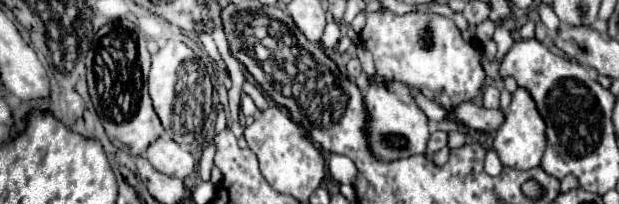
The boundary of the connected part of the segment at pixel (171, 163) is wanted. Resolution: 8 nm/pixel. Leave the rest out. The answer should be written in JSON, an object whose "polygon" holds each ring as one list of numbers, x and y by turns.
{"polygon":[[167,135,153,141,147,147,145,157,157,171,177,177,177,179,185,179,195,169,195,159,191,157,191,153,185,151,179,143,171,141,171,137]]}

